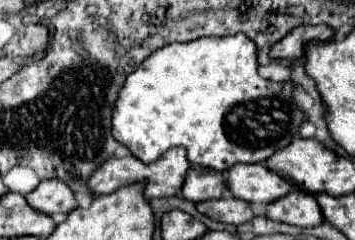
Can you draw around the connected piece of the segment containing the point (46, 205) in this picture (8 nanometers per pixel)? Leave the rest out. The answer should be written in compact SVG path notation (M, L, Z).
M58 177L42 181L32 193L26 195L28 203L46 215L58 215L58 213L70 213L78 207L74 191Z

